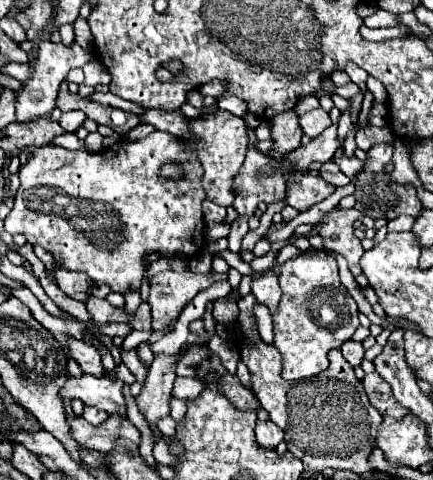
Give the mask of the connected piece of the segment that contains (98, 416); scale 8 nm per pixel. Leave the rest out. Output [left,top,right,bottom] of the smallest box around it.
[83,407,109,425]

